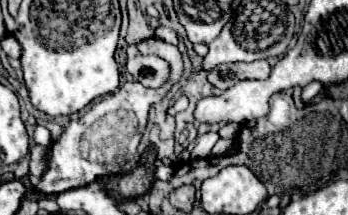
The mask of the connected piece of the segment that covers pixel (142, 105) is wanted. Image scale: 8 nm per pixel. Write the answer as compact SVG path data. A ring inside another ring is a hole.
M149 38L149 40L139 42L137 48L143 55L157 55L169 62L171 78L167 80L167 84L151 90L151 88L145 88L135 82L125 82L125 84L121 84L121 88L117 92L113 92L111 96L104 96L101 102L93 104L78 120L70 120L67 126L63 126L61 136L51 142L49 152L47 152L47 168L45 168L39 184L35 186L35 190L57 196L61 192L87 186L101 176L117 174L121 170L121 166L117 168L113 164L105 166L105 164L95 164L95 162L115 162L115 158L119 158L119 164L125 162L129 142L133 140L133 136L137 136L143 130L143 126L147 126L149 106L153 102L159 102L169 92L169 88L181 78L181 72L183 72L183 60L181 60L177 46L157 40L157 38Z

